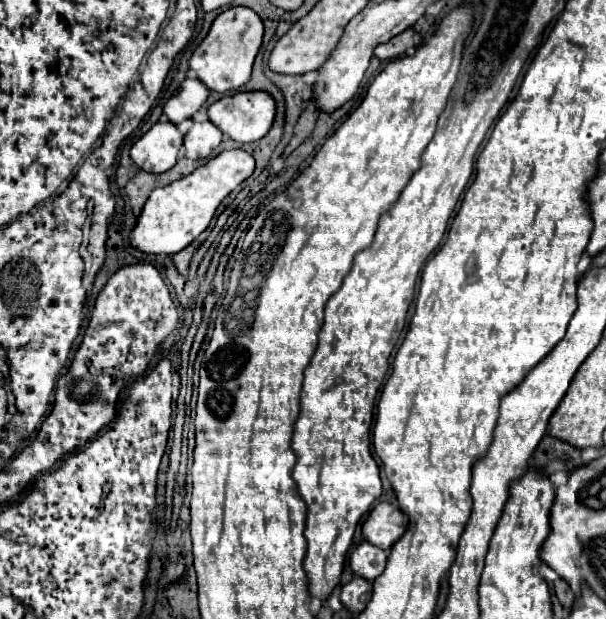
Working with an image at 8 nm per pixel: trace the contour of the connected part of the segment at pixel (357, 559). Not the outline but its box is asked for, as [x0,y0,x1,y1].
[349,541,387,581]

